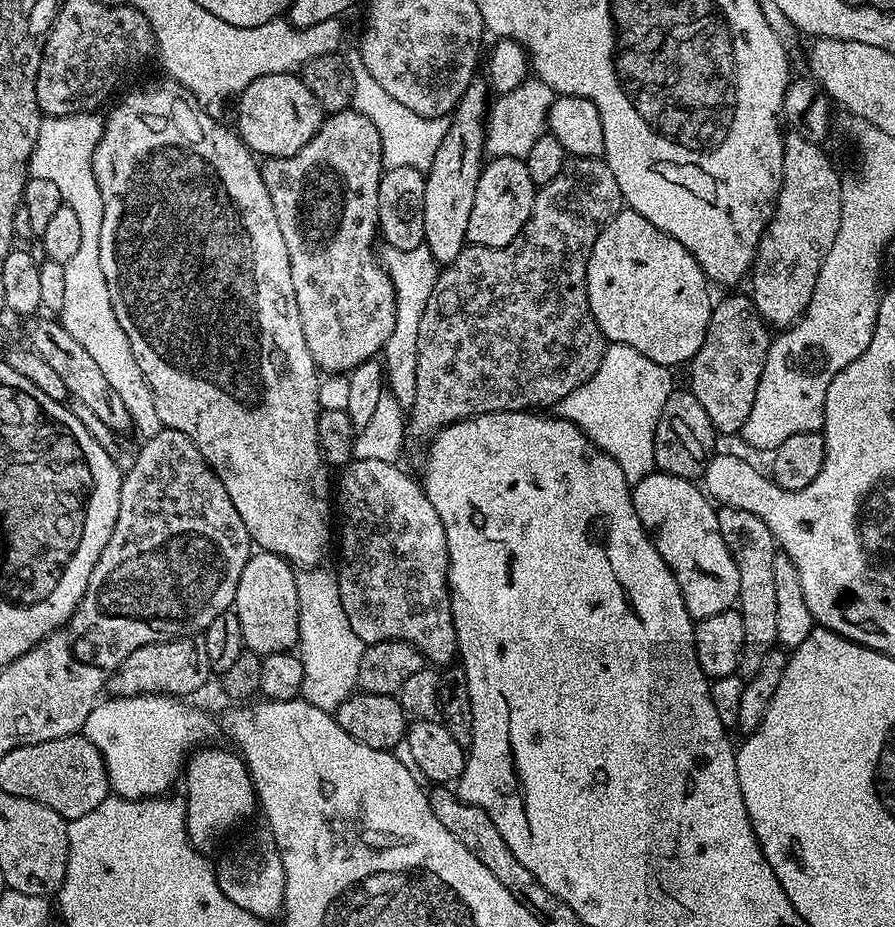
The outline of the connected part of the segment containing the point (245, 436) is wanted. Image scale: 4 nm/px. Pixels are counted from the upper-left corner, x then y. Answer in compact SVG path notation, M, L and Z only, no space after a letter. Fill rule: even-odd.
M164 78L161 84L152 84L141 92L130 93L112 113L107 113L104 133L92 159L94 178L102 194L102 274L106 274L106 286L110 286L110 302L114 306L118 326L122 326L122 330L126 330L126 338L130 338L130 350L134 350L134 358L142 370L144 381L150 386L154 410L158 410L161 425L186 434L186 438L198 446L222 486L226 486L226 494L230 494L234 510L238 510L242 522L246 522L246 530L257 549L272 552L307 570L323 561L320 559L328 548L328 539L334 536L334 504L330 499L330 484L328 488L330 468L324 462L318 442L322 376L310 354L310 346L306 346L306 334L302 334L298 298L290 278L290 254L286 254L286 242L278 226L278 217L274 214L274 202L270 202L270 194L266 190L261 165L239 135L229 125L228 129L226 125L219 124L208 112L211 111L201 107L178 81Z

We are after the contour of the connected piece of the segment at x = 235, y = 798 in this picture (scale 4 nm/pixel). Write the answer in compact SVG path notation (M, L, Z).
M200 746L187 757L182 768L183 779L188 779L188 796L186 795L186 826L188 840L196 851L211 853L211 848L223 838L227 832L232 832L236 824L240 824L258 808L256 787L244 765L244 757L224 748L208 748Z

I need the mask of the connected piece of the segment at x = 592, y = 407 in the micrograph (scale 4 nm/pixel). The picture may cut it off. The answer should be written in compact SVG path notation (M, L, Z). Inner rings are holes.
M609 343L600 369L554 408L555 415L577 424L596 447L610 454L629 482L649 476L656 468L654 430L670 391L669 385L660 381L660 372L662 366L650 362L646 354L638 354L634 346Z

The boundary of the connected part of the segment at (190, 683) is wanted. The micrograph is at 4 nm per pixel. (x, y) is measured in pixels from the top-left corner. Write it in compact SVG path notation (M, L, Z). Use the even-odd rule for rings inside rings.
M195 635L179 636L176 640L167 640L158 642L150 646L142 646L134 650L128 657L120 663L120 669L108 679L106 688L112 696L174 696L177 698L191 697L191 692L196 692L204 683L207 682L208 676L213 675L210 666L210 658L206 658L206 642Z

